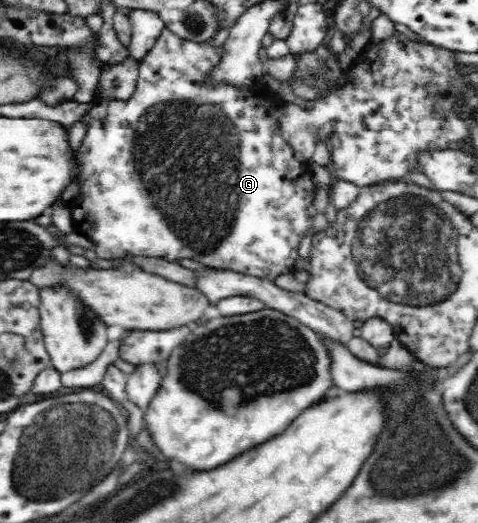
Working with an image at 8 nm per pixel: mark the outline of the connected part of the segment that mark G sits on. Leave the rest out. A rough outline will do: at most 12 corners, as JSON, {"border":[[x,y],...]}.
{"border":[[164,28],[77,153],[99,258],[295,271],[275,93]]}

